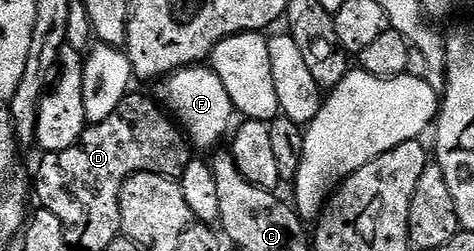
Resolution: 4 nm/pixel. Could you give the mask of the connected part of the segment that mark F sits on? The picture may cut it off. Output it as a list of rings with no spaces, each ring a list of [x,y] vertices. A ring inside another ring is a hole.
[[[192,66],[178,69],[162,81],[163,100],[166,111],[177,121],[188,141],[196,149],[214,149],[223,135],[228,135],[232,127],[233,109],[229,94],[225,94],[225,86],[221,86],[221,78],[207,66]],[[227,127],[228,132],[227,132]],[[227,132],[227,133],[226,133]],[[199,147],[199,148],[198,148]]]

